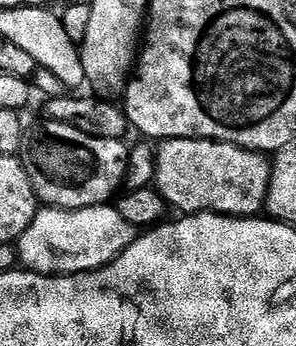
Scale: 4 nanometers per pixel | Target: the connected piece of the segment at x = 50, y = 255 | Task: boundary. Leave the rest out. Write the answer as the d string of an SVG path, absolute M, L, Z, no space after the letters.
M103 205L85 207L75 211L66 211L63 207L43 206L36 213L32 225L24 229L24 233L16 240L18 262L25 270L35 271L38 275L83 275L86 271L98 271L108 266L132 241L140 234L139 228L128 225L124 217L120 217L117 206Z

